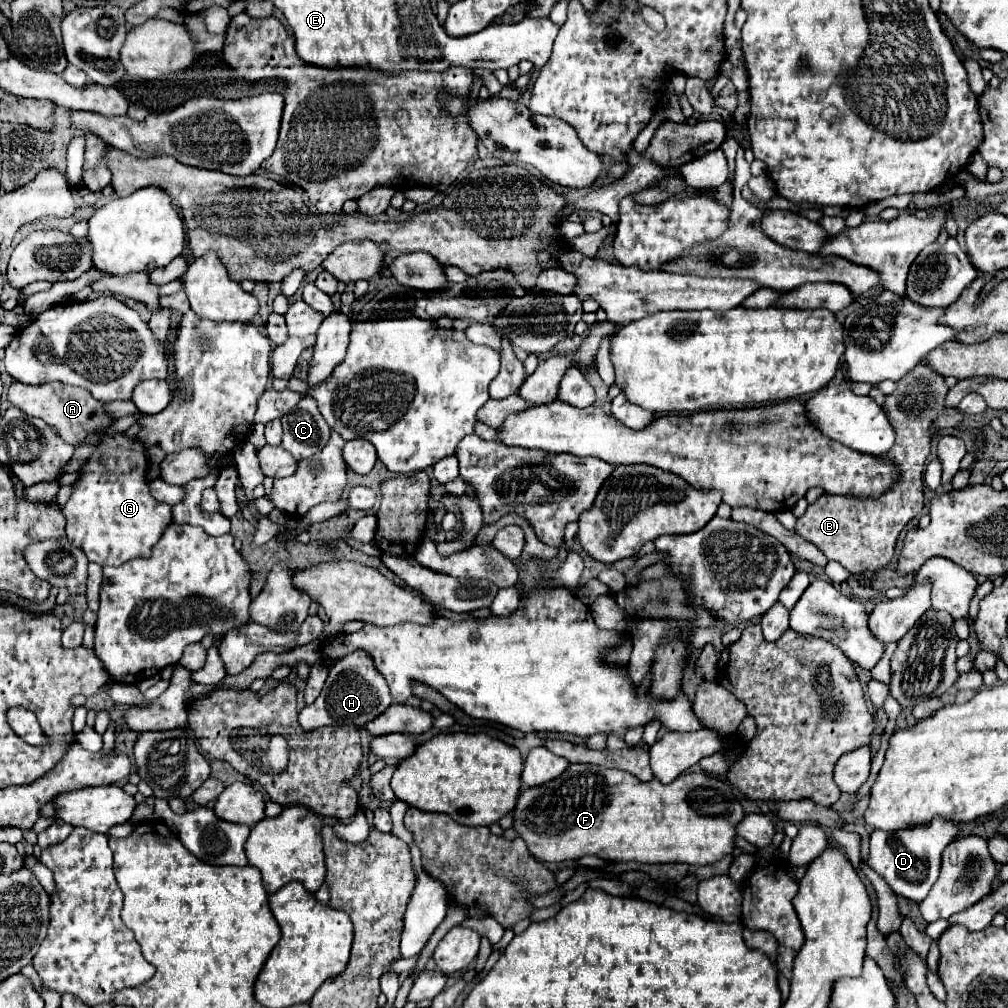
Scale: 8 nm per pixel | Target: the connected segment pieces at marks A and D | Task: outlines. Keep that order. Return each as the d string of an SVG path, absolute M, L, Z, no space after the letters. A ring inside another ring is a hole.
M13 381L9 391L7 391L7 399L13 407L21 409L25 415L39 417L45 423L57 427L61 437L71 445L77 445L93 429L105 427L111 421L111 417L105 415L105 411L103 411L103 403L93 399L91 393L87 393L83 387L65 385L65 383L59 383L59 381L43 383L43 385L25 385L25 383Z
M935 819L929 827L897 831L897 835L887 831L873 831L869 839L867 865L887 881L887 885L893 889L895 895L921 903L927 897L929 889L933 887L935 879L939 877L941 853L955 839L957 831L959 831L957 823L945 823L941 819Z

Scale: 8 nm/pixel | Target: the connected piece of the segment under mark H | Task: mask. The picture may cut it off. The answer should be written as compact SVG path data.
M363 651L349 653L335 661L329 669L325 687L321 695L311 703L305 705L299 713L299 725L305 731L313 731L323 725L355 725L361 727L367 721L375 719L389 707L389 687L383 675L375 669L375 663L371 657Z

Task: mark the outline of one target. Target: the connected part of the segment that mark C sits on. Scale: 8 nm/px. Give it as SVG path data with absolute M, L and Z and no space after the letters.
M303 397L297 407L283 419L283 441L281 447L287 449L295 461L307 459L321 451L329 439L329 425L317 409L317 401Z

